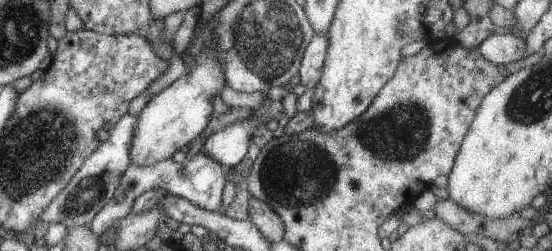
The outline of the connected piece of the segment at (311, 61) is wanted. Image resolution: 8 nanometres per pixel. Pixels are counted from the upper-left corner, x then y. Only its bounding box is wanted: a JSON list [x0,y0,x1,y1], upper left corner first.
[299,34,329,89]

